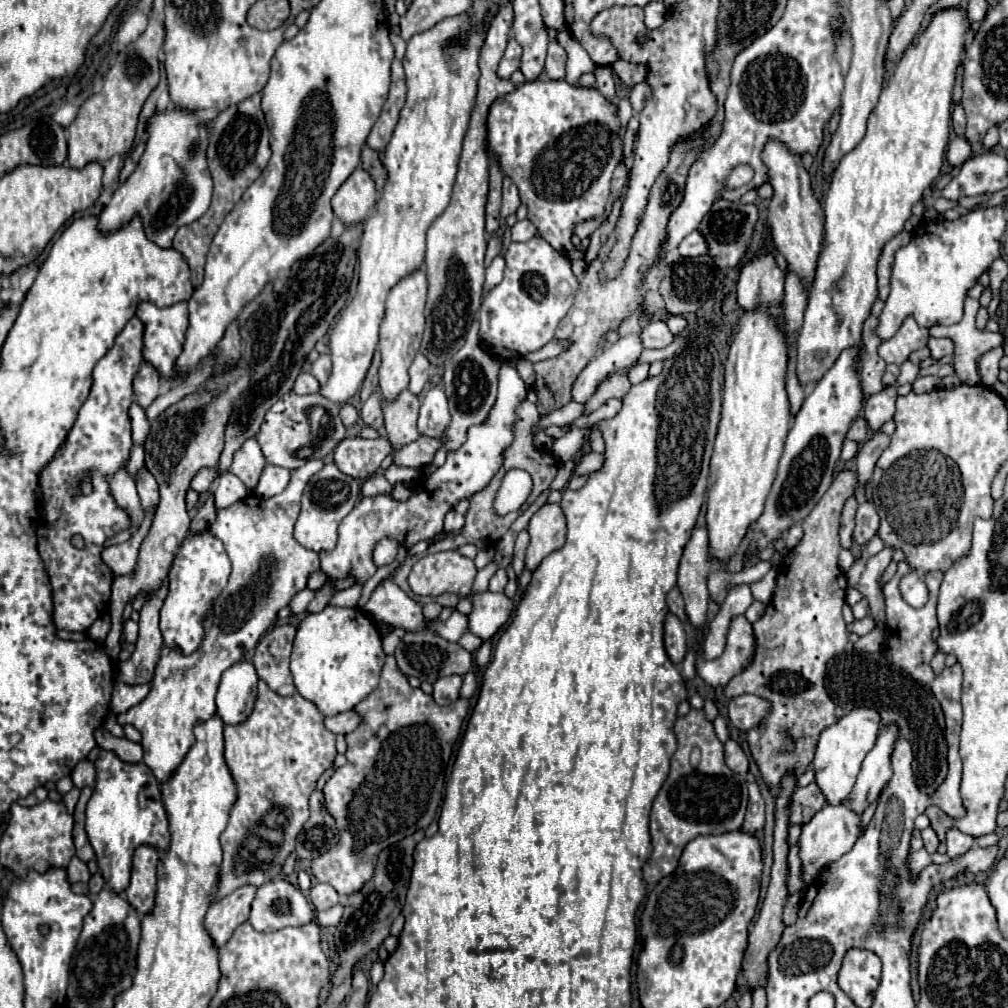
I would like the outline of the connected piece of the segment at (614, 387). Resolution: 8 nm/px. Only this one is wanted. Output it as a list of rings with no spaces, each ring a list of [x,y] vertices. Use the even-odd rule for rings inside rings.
[[[619,373],[609,375],[585,404],[583,415],[590,415],[601,407],[608,399],[622,399],[628,392],[629,387],[630,383],[626,375]]]

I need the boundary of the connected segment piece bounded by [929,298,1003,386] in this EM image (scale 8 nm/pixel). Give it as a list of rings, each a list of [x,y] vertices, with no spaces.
[[[967,298],[965,300],[965,316],[959,324],[953,324],[953,326],[935,324],[929,328],[931,336],[947,336],[953,340],[955,352],[953,352],[953,364],[951,366],[955,368],[955,374],[959,376],[959,380],[970,386],[982,383],[978,373],[977,358],[985,354],[985,350],[991,350],[993,346],[1003,344],[1001,334],[977,330],[975,317],[979,307],[979,300]]]

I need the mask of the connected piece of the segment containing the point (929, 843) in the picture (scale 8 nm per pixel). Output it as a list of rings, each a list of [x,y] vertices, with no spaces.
[[[927,828],[927,830],[921,832],[921,836],[923,836],[923,842],[925,842],[925,850],[927,850],[929,854],[933,854],[933,852],[937,850],[937,846],[939,846],[937,834],[933,832],[933,828]]]

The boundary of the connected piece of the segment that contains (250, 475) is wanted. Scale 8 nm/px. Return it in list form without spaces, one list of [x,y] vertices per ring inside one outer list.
[[[251,438],[235,454],[229,472],[233,472],[237,478],[243,480],[243,484],[247,486],[247,494],[253,494],[263,468],[265,468],[265,458],[261,454],[261,448],[257,446],[257,440]]]

